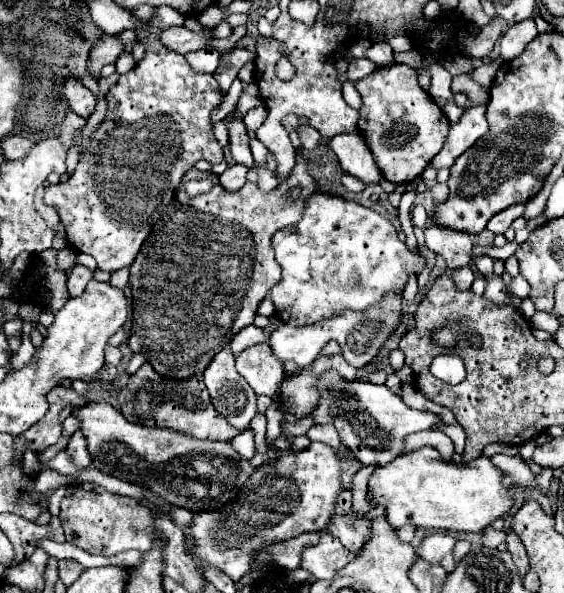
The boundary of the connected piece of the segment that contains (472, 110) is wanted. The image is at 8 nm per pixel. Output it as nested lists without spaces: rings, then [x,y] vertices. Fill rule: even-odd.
[[[477,104],[477,106],[469,106],[463,116],[451,124],[449,128],[449,136],[445,138],[443,148],[439,150],[439,154],[433,156],[431,166],[435,170],[439,168],[451,168],[451,164],[455,162],[457,156],[461,156],[461,152],[465,152],[467,148],[471,148],[481,136],[487,134],[489,124],[485,120],[485,106]]]

